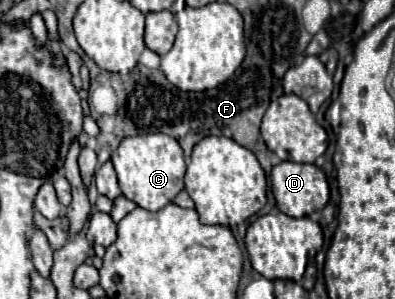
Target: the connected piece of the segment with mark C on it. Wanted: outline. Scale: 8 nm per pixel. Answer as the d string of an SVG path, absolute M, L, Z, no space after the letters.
M165 133L125 137L119 143L119 147L113 151L111 161L115 165L123 195L147 211L159 211L161 207L171 203L173 197L185 187L183 185L185 159L181 145Z

